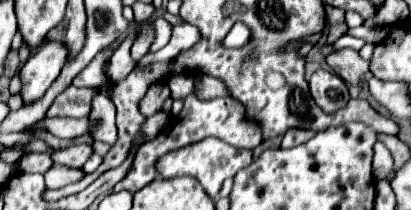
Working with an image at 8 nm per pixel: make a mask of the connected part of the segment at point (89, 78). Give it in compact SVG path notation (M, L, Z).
M109 46L109 48L103 48L89 64L87 68L83 68L75 78L73 78L73 86L101 86L107 78L103 74L103 62L109 60L113 56L115 48Z

